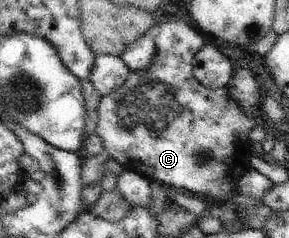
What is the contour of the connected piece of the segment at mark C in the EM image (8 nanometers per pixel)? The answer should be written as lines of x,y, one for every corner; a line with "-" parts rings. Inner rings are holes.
169,20
154,31
157,55
146,72
130,72
124,86
102,96
99,104
99,122
95,134
103,139
105,151
125,172
141,174
150,182
159,181
193,195
203,195
223,203
236,193
236,187
250,168
253,158
250,132
256,120
242,110
242,106
230,97
227,87
209,89
202,86
192,74
195,54
205,44
203,34
187,20

